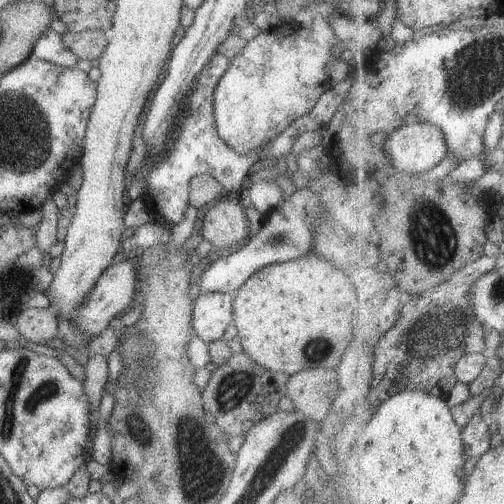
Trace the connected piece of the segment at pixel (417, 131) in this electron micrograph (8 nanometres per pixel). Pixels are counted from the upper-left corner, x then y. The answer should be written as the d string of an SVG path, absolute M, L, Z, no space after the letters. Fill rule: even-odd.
M427 122L404 125L402 128L395 130L386 138L385 151L393 158L393 164L395 164L397 170L416 175L425 174L435 168L450 152L445 132L439 126Z

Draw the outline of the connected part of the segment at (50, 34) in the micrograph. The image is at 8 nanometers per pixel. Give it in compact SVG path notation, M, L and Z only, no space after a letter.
M51 29L43 30L32 48L32 56L61 67L76 67L78 59L65 46L61 37Z

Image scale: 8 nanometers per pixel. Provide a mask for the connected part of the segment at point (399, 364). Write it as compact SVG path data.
M481 256L461 266L439 286L411 296L392 329L374 340L373 382L367 398L371 411L381 408L401 390L421 390L445 400L451 398L451 390L459 386L455 364L468 353L489 354L487 338L491 338L491 330L473 314L473 284L497 266L496 256Z

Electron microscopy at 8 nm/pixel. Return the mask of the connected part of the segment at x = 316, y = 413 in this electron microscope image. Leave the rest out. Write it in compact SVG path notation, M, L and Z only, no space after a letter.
M313 368L290 376L285 384L286 396L295 411L320 426L339 393L335 369Z

